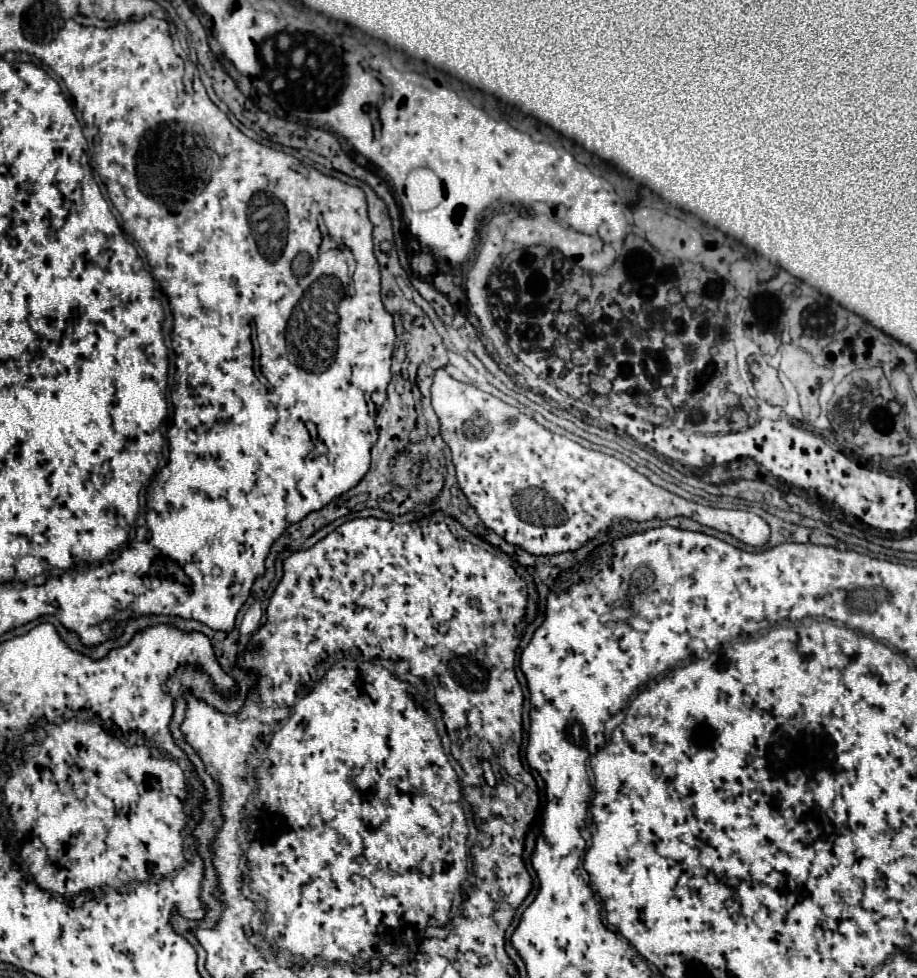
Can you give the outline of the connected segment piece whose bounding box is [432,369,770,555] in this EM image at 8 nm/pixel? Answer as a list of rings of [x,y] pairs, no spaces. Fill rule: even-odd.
[[[444,369],[436,371],[432,383],[432,407],[440,419],[440,433],[450,445],[452,461],[456,465],[458,485],[468,497],[470,505],[476,509],[482,523],[502,535],[508,543],[522,547],[534,555],[554,555],[562,551],[574,551],[588,539],[598,533],[606,533],[610,525],[620,523],[622,519],[648,521],[648,519],[668,519],[676,515],[690,517],[706,527],[730,533],[746,545],[762,547],[770,537],[768,523],[752,511],[742,509],[714,509],[686,501],[662,487],[652,485],[644,475],[628,467],[624,461],[584,449],[582,445],[550,433],[534,419],[520,413],[516,407],[502,403],[500,399],[484,393],[476,387],[452,379]]]

